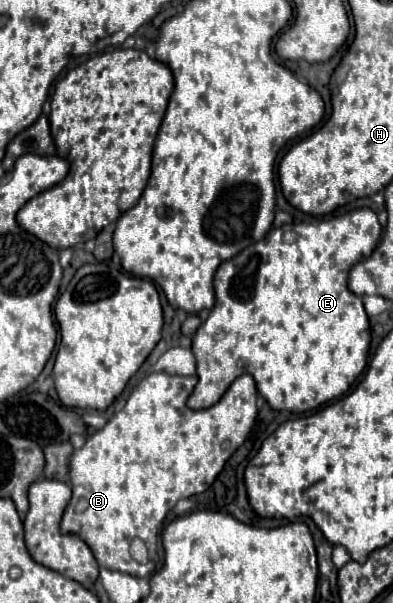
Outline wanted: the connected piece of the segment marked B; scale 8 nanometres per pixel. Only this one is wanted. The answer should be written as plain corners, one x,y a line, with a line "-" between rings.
151,374
143,378
125,408
89,436
83,448
73,452
73,460
69,460
73,496
61,520
61,534
71,532
83,538
101,568
137,577
152,574
152,560
139,564
131,558
131,540
141,538
149,548
149,558
157,560
155,542
169,508
181,498
205,492
235,448
250,436
257,418
257,388
249,374
239,376
225,396
205,410
189,410
185,406
187,393
196,384
196,375

